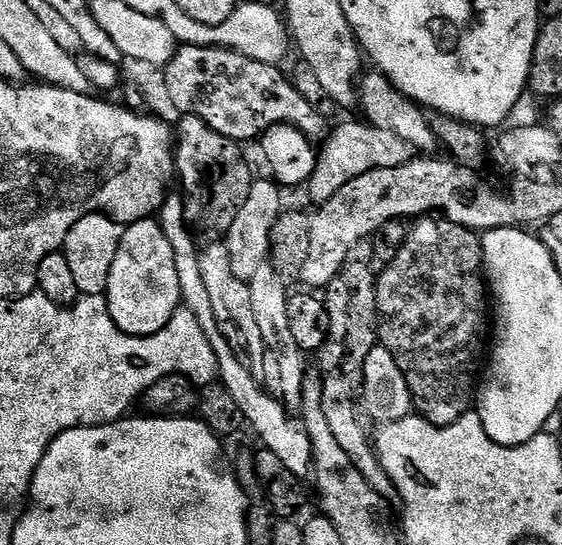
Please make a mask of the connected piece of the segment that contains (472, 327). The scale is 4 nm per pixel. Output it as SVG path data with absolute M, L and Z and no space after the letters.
M422 216L413 224L406 234L402 247L394 254L394 259L386 266L383 274L376 278L378 293L378 332L377 341L388 352L392 352L392 360L404 372L404 380L410 389L410 400L417 417L428 420L433 426L451 426L460 416L464 416L476 398L476 387L480 382L480 363L488 346L488 283L482 269L482 243L475 231L464 228L460 224L449 222L443 216Z

